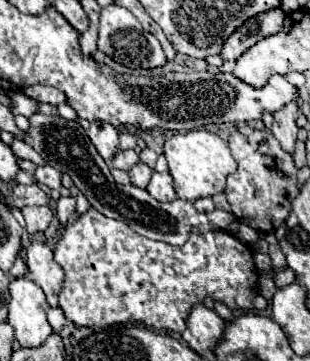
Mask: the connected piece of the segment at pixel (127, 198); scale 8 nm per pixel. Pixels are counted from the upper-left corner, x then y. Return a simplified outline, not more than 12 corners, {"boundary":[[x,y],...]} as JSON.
{"boundary":[[33,114],[25,140],[69,174],[103,216],[173,246],[223,230],[235,214],[201,214],[115,186],[79,122]]}

